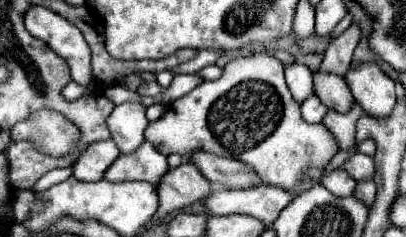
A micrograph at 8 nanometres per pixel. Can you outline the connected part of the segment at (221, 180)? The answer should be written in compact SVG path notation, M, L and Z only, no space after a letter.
M195 152L191 162L197 164L209 182L221 184L225 188L251 188L261 182L259 176L239 160L213 156L209 152Z

